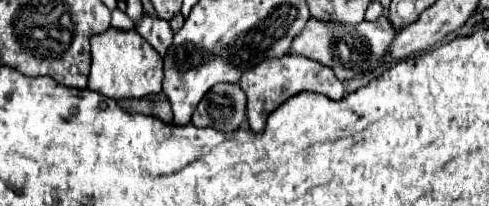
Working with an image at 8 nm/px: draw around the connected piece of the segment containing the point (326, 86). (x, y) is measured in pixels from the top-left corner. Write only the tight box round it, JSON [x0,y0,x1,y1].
[238,55,344,131]

